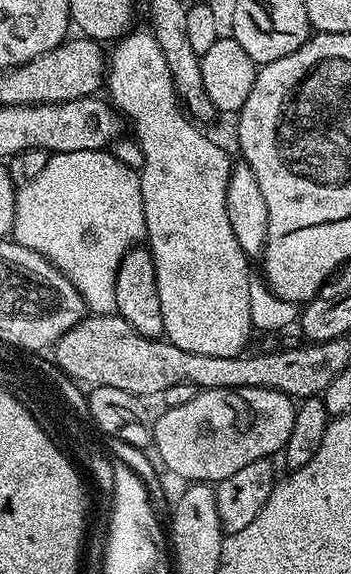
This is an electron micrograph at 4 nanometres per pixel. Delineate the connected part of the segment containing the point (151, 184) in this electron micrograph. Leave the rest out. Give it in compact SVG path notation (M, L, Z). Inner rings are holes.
M130 31L112 45L113 53L110 51L107 56L107 93L108 99L114 108L121 113L126 121L133 123L137 131L137 140L141 143L141 156L145 159L145 165L140 165L139 175L141 177L141 193L143 194L143 210L145 211L145 234L147 247L153 256L155 266L155 278L159 290L159 307L163 309L163 326L165 327L164 339L169 343L179 346L179 350L187 350L191 354L211 354L215 358L231 358L242 355L249 344L249 335L254 335L255 329L251 320L250 295L248 284L251 277L249 264L250 257L245 255L231 231L231 218L227 218L227 182L229 181L229 169L231 159L209 136L204 136L202 129L183 111L182 105L177 98L177 91L171 78L171 70L167 66L167 58L163 58L163 50L159 48L159 42L153 36L152 31L145 32Z

